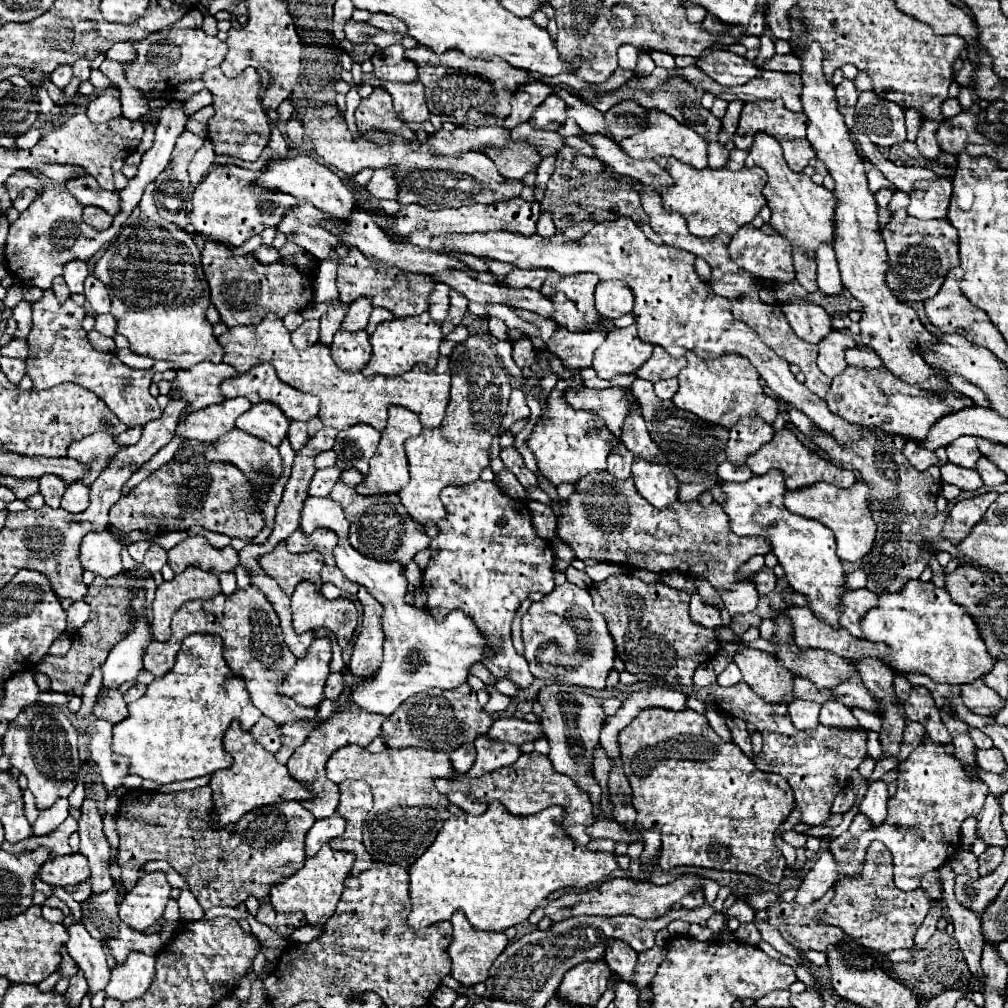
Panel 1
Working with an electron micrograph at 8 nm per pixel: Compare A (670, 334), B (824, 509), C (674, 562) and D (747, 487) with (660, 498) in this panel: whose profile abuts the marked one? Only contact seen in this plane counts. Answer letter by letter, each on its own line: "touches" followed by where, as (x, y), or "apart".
A: apart
B: apart
C: touches (647, 499)
D: apart

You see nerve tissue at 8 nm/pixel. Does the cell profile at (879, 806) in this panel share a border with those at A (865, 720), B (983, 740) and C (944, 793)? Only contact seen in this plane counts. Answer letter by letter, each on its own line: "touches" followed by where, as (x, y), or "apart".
A: apart
B: apart
C: touches (886, 814)

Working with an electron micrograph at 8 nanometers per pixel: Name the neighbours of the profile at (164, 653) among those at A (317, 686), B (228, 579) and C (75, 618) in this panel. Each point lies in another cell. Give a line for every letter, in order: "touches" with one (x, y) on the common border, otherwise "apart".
A: touches (290, 696)
B: touches (229, 594)
C: apart

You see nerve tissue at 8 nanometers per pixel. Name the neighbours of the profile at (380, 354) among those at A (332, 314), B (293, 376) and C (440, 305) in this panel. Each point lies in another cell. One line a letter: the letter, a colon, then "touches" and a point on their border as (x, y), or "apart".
A: apart
B: touches (404, 372)
C: touches (432, 318)

